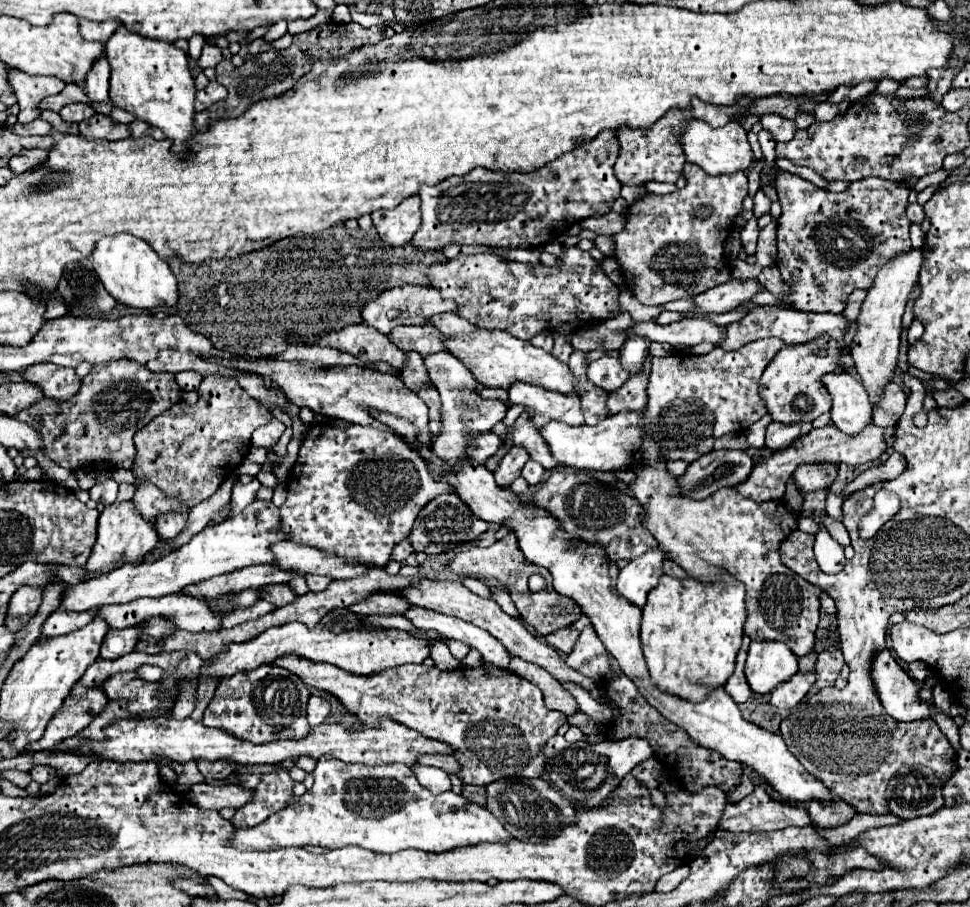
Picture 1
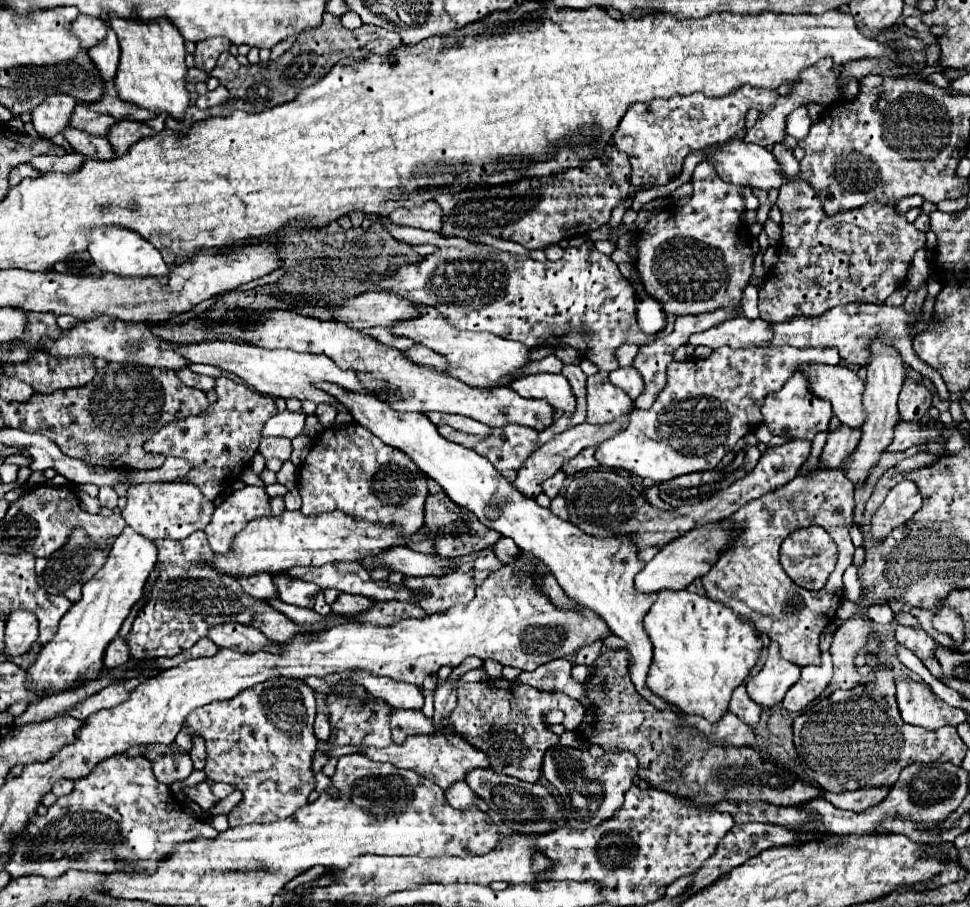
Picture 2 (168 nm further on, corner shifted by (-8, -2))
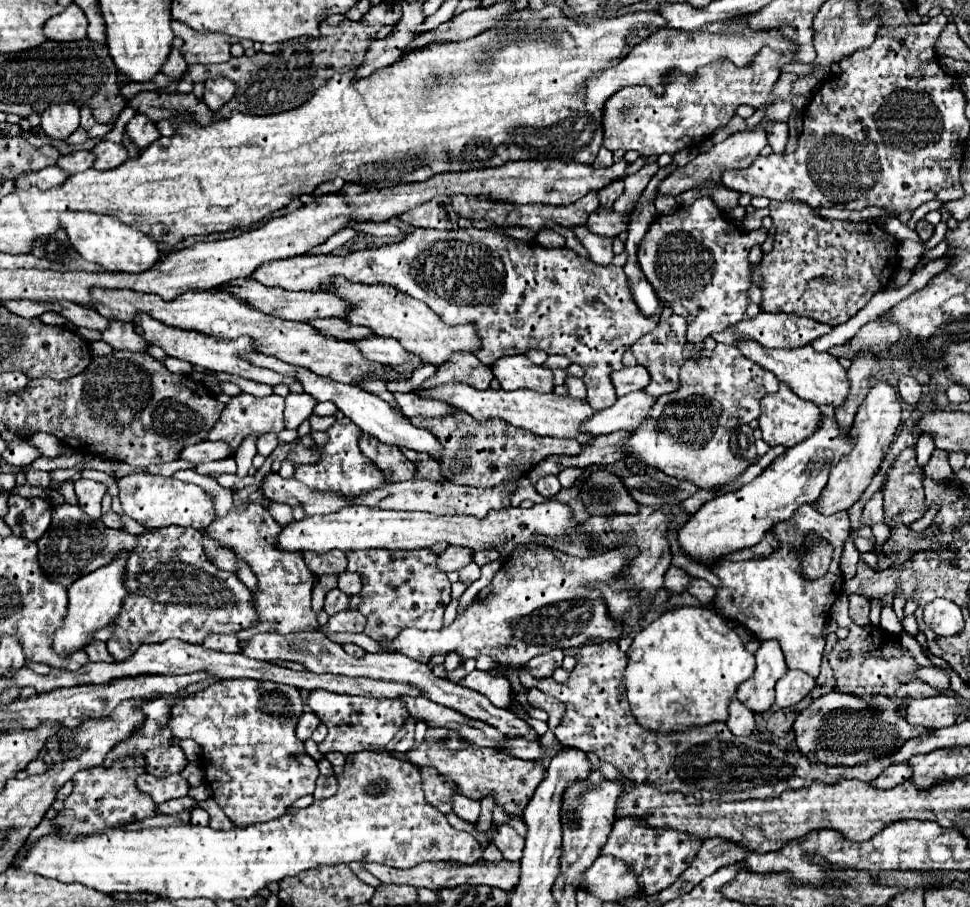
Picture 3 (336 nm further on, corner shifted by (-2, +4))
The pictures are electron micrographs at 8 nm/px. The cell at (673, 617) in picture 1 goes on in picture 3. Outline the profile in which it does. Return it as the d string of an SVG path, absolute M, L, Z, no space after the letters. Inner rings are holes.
M683 606L663 612L647 628L635 634L631 648L627 650L629 664L625 670L627 702L639 726L657 732L677 732L691 726L705 726L711 722L725 722L729 716L727 706L735 698L735 690L741 682L749 680L755 670L755 658L749 654L741 638L731 632L727 622L707 608Z

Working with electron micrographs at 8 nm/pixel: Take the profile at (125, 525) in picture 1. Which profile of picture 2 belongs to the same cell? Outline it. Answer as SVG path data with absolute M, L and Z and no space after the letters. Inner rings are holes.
M125 526L123 532L115 538L101 570L83 586L81 600L75 602L73 608L61 618L53 640L41 648L35 662L27 668L25 686L35 692L35 696L51 696L55 692L71 690L99 676L105 650L119 634L119 628L133 604L143 596L143 586L155 562L155 542L139 536L131 526Z

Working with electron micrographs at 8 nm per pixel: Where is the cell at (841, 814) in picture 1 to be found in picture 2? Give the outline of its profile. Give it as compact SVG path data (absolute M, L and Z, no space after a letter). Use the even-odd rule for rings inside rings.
M861 788L855 792L843 792L843 794L833 794L833 792L823 794L823 798L829 800L835 808L853 810L853 812L863 812L867 808L873 808L885 796L887 796L885 788Z

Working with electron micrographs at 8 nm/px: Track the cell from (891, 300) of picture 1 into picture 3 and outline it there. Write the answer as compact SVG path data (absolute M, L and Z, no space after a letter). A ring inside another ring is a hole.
M887 382L875 384L869 390L867 398L863 400L863 404L859 406L859 412L855 416L855 424L851 430L851 436L855 438L855 446L853 446L851 454L843 456L841 462L831 470L825 490L821 492L819 500L813 502L813 506L821 514L837 514L841 510L849 510L861 498L865 488L871 484L871 478L879 470L879 466L883 462L883 454L887 452L889 444L893 442L899 424L901 424L901 408L899 408L895 390Z

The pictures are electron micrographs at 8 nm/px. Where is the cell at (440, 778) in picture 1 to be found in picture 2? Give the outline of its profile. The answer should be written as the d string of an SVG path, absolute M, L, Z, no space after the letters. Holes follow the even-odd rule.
M459 780L459 784L451 784L451 788L445 788L445 796L453 808L467 808L475 804L475 792L463 780Z

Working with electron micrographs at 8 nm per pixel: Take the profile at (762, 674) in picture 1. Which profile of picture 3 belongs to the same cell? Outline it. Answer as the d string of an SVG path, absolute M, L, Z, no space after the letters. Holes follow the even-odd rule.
M775 640L761 642L755 652L757 668L753 678L737 688L737 700L751 712L767 712L775 702L775 682L787 672L781 646Z

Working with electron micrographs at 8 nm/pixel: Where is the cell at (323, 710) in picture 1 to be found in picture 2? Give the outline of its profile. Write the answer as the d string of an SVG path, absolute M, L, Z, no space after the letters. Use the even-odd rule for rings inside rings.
M317 712L317 720L315 720L315 736L317 736L319 740L327 740L327 738L329 738L329 732L331 732L331 728L329 728L329 718L327 718L327 714Z

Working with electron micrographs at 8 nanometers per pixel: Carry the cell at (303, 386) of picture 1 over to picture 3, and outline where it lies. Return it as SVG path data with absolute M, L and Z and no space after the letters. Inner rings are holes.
M139 314L137 318L133 318L133 326L137 326L137 332L149 344L155 344L155 346L163 348L167 356L185 360L185 362L189 362L193 366L203 368L203 370L229 372L229 374L237 374L241 378L249 378L249 380L269 384L269 386L275 386L275 384L287 384L289 386L289 384L295 382L295 378L291 378L291 376L283 376L283 374L277 374L273 370L267 370L267 368L257 368L257 366L237 358L237 352L241 352L241 350L257 350L255 344L251 342L251 338L243 336L243 338L237 338L233 342L217 342L215 338L209 338L209 334L193 334L193 330L175 330L171 326L165 326L163 322L157 322L155 318L149 318L147 314Z

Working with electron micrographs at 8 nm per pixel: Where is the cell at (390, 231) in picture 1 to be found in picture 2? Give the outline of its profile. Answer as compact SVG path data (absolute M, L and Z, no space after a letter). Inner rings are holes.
M433 200L421 206L413 206L413 208L399 208L389 214L389 220L397 226L421 228L421 230L431 230L431 232L439 232L439 228L443 226L441 208Z

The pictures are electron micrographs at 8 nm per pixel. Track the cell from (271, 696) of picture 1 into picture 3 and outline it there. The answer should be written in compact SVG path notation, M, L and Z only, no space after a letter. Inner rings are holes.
M221 680L173 706L169 726L177 738L191 738L203 748L203 766L213 800L235 826L269 822L281 818L297 798L313 794L319 776L317 762L297 742L295 726L303 714L303 700L295 686L257 680Z

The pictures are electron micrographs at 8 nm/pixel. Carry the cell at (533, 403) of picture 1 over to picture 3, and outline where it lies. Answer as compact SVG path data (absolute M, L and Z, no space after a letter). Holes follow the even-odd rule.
M503 356L491 364L493 376L499 380L503 390L537 390L553 392L553 372L535 366L527 356Z

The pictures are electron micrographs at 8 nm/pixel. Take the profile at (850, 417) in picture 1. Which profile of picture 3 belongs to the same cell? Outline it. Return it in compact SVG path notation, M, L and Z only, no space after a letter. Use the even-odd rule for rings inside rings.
M745 338L745 342L737 342L737 348L741 350L741 354L745 358L749 358L751 362L759 364L761 368L773 372L781 382L785 382L799 398L803 400L811 400L817 406L821 404L831 404L833 408L839 408L847 394L849 394L849 382L847 382L847 372L845 368L837 362L837 358L833 358L831 354L821 354L821 352L813 352L811 346L803 346L803 348L763 348L761 344L753 342L753 338Z

